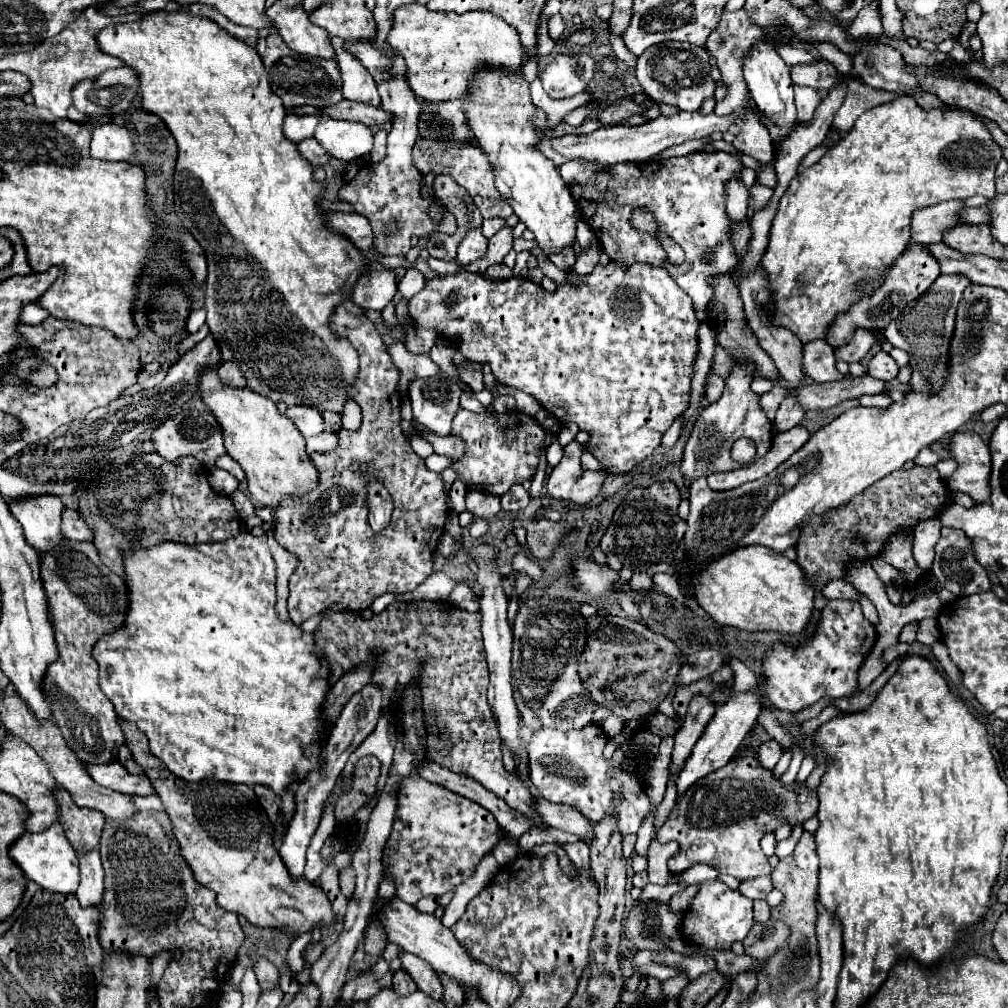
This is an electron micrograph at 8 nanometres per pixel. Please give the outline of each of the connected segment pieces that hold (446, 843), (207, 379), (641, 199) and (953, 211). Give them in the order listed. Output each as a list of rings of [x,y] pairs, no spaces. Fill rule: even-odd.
[[[409,775],[399,789],[393,831],[383,851],[383,873],[393,877],[399,899],[417,905],[421,897],[441,897],[471,877],[479,861],[505,841],[519,845],[517,839],[499,827],[497,819],[485,807],[441,785],[433,785],[419,775]]]
[[[215,369],[203,371],[199,391],[223,427],[227,455],[231,455],[245,471],[249,493],[261,507],[277,511],[285,499],[307,495],[317,487],[317,467],[313,467],[303,435],[285,415],[277,413],[277,407],[269,397],[251,389],[231,389],[221,385]]]
[[[699,151],[685,157],[615,165],[573,159],[557,169],[571,195],[577,197],[583,221],[593,229],[611,261],[621,267],[631,267],[633,263],[665,267],[673,281],[693,299],[695,311],[707,309],[709,297],[713,297],[713,277],[729,273],[737,265],[737,249],[731,241],[733,221],[725,211],[725,187],[729,179],[741,179],[743,165],[739,159],[723,151]],[[595,195],[601,197],[595,201]],[[637,207],[649,209],[659,229],[681,245],[685,251],[681,265],[667,263],[661,243],[629,225],[629,215]]]
[[[953,199],[915,211],[911,221],[913,243],[941,243],[949,227],[957,227],[963,223],[959,217],[963,209],[965,203],[961,199]]]

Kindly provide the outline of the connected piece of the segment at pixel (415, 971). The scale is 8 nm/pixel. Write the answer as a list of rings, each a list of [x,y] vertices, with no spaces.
[[[401,953],[401,963],[403,963],[403,969],[413,977],[417,987],[425,991],[425,995],[429,995],[431,999],[437,999],[437,1003],[443,1001],[441,979],[423,959],[417,959],[417,955],[411,955],[411,953]]]

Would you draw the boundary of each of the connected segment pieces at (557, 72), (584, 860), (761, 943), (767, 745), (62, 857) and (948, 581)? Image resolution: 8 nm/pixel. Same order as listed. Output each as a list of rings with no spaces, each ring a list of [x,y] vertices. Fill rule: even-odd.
[[[557,55],[545,69],[539,79],[543,89],[549,93],[569,91],[569,97],[587,89],[595,73],[595,61],[587,55]]]
[[[583,841],[577,843],[567,843],[565,853],[577,867],[589,867],[589,845]]]
[[[773,919],[765,923],[755,923],[749,935],[743,939],[745,955],[763,961],[769,955],[773,955],[779,947],[783,947],[787,937],[789,937],[789,927],[785,927],[783,921]]]
[[[769,739],[769,741],[765,741],[765,743],[761,745],[757,759],[763,763],[763,767],[765,767],[765,769],[773,769],[773,767],[777,765],[777,761],[779,761],[781,753],[783,753],[781,743],[777,743],[775,739]]]
[[[53,823],[43,833],[25,833],[21,839],[17,839],[9,851],[15,859],[15,863],[23,869],[23,873],[35,881],[41,889],[53,891],[53,893],[77,893],[79,887],[79,857],[73,851],[71,843],[65,839],[63,827],[59,823]]]
[[[943,527],[941,529],[941,539],[935,547],[935,561],[931,567],[931,573],[937,577],[939,585],[945,587],[947,591],[955,593],[957,597],[965,597],[965,595],[975,595],[979,591],[989,591],[993,585],[987,577],[987,571],[983,569],[983,565],[975,559],[973,553],[973,541],[959,529],[951,529],[951,527]]]

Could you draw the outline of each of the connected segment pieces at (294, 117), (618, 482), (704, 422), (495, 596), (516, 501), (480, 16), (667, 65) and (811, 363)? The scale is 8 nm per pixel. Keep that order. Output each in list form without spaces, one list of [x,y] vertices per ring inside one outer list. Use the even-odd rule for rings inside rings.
[[[289,113],[285,117],[285,137],[299,143],[301,139],[313,137],[313,131],[319,123],[319,117],[315,115],[297,115],[297,113]]]
[[[609,475],[607,477],[607,481],[605,481],[605,485],[603,485],[603,497],[611,497],[611,495],[615,495],[627,481],[629,481],[631,477],[629,475]]]
[[[733,363],[733,371],[725,381],[725,391],[721,395],[721,399],[709,407],[705,407],[699,417],[693,423],[693,431],[691,437],[687,441],[685,447],[685,455],[681,461],[681,473],[683,473],[683,485],[685,489],[691,487],[693,479],[699,477],[709,477],[711,473],[719,473],[719,471],[733,471],[741,465],[737,465],[731,459],[731,447],[737,439],[741,437],[749,437],[757,443],[757,457],[763,457],[771,443],[773,443],[773,435],[771,435],[771,421],[765,415],[765,411],[759,407],[759,395],[755,395],[749,385],[753,381],[751,377],[753,367],[745,365],[745,363]]]
[[[479,545],[479,547],[473,547],[471,553],[475,555],[477,565],[479,565],[477,583],[483,587],[479,601],[481,601],[481,615],[483,615],[481,631],[483,631],[485,653],[487,653],[487,663],[489,663],[489,671],[491,671],[491,683],[489,683],[489,693],[487,693],[489,707],[493,711],[493,717],[497,719],[501,741],[507,745],[513,759],[517,761],[517,755],[521,751],[521,737],[519,737],[521,723],[519,723],[519,711],[517,711],[517,705],[513,701],[513,687],[511,687],[511,673],[513,673],[513,669],[511,669],[511,641],[513,641],[513,631],[507,623],[507,597],[501,589],[501,577],[495,571],[493,547],[491,545]]]
[[[513,485],[505,495],[501,495],[501,507],[503,511],[521,511],[529,505],[531,497],[523,489],[523,485]]]
[[[411,3],[395,11],[395,23],[387,35],[387,47],[377,49],[375,43],[347,43],[349,51],[373,73],[375,83],[389,79],[385,73],[391,63],[391,51],[401,51],[407,63],[407,81],[417,97],[425,101],[449,101],[461,99],[475,77],[483,69],[499,69],[505,73],[517,73],[527,59],[535,59],[539,53],[525,51],[517,29],[505,23],[501,17],[487,11],[469,11],[463,15],[429,11],[425,5]]]
[[[669,41],[655,47],[649,47],[637,61],[637,81],[647,95],[651,95],[659,103],[667,103],[677,107],[679,111],[699,111],[707,97],[713,97],[717,83],[711,75],[703,75],[701,71],[711,71],[709,55],[703,47],[695,47],[689,43]]]
[[[823,339],[811,341],[803,347],[803,363],[805,363],[805,373],[817,383],[847,379],[847,375],[837,371],[833,347]]]

